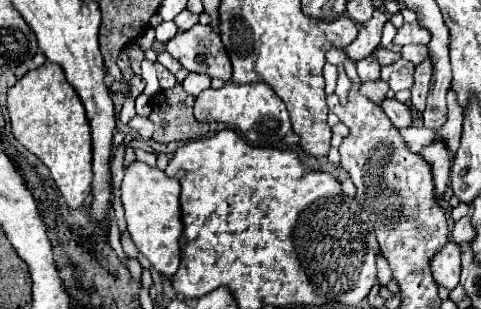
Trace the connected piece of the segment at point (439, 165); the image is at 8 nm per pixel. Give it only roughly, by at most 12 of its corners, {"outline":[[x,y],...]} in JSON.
{"outline":[[438,139],[420,155],[430,163],[436,197],[450,185],[450,153]]}

